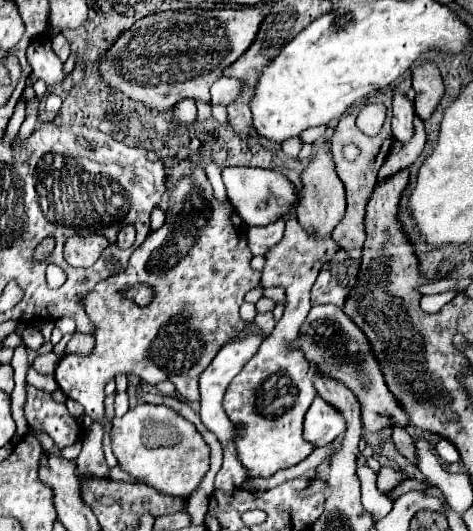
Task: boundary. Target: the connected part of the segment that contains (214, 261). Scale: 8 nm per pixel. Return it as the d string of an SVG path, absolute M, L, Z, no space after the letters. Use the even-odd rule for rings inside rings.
M195 170L189 178L183 178L175 186L175 190L171 190L167 222L159 230L151 232L139 248L135 248L129 266L123 272L99 282L95 290L87 294L85 312L95 326L95 346L89 354L67 354L61 358L55 370L55 380L65 396L79 402L85 408L85 414L91 416L91 420L101 420L105 398L103 388L107 386L107 382L117 374L135 374L149 384L169 380L175 384L177 394L185 402L199 402L199 374L211 364L221 346L245 332L247 322L239 316L239 306L243 302L243 296L259 286L261 272L249 266L251 252L247 248L245 234L247 226L235 214L233 206L229 202L217 202L213 198L211 184L203 170ZM133 284L153 286L155 296L151 304L139 306L121 294L123 286Z

